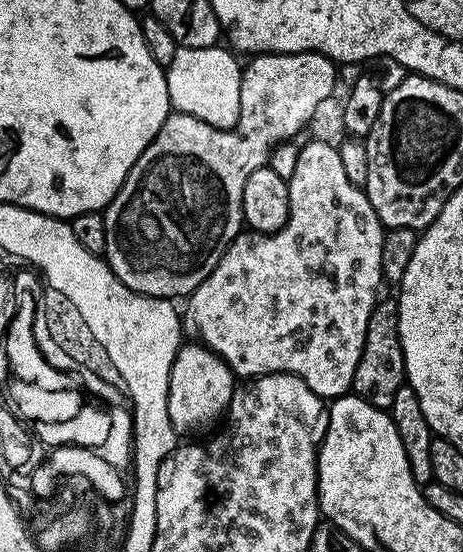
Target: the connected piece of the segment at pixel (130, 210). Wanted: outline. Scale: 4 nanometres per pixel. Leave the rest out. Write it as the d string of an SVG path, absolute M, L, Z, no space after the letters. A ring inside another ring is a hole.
M264 52L250 57L251 60L242 69L243 74L243 103L239 105L239 122L234 129L214 128L209 126L209 122L201 122L192 116L186 116L183 112L172 111L165 118L161 130L149 142L149 146L137 158L133 170L125 178L121 190L112 198L102 213L103 225L105 226L105 259L107 265L111 267L111 272L118 278L126 288L131 288L143 296L162 296L164 298L186 298L195 291L195 287L217 266L217 262L225 254L225 250L230 246L235 237L239 235L244 227L243 207L241 206L241 194L245 190L245 178L253 174L253 170L264 167L268 163L267 151L271 148L274 140L287 140L290 136L295 136L311 119L315 116L315 111L319 108L319 100L327 100L331 96L331 91L335 88L335 68L336 61L328 56L323 56L319 52Z

